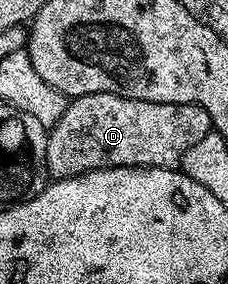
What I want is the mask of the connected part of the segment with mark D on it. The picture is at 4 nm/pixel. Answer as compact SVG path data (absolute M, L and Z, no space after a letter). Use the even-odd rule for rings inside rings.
M92 92L88 96L69 99L64 108L64 116L60 116L60 120L55 126L49 127L46 136L48 140L46 173L51 179L57 180L59 178L76 178L79 174L86 174L90 170L103 170L104 168L116 168L117 166L164 166L174 168L181 163L184 152L188 152L188 148L192 148L192 144L204 140L204 136L208 136L211 132L212 127L208 112L204 112L204 108L200 108L196 104L164 104L163 102L149 102L148 100L132 100L126 97L125 94Z

